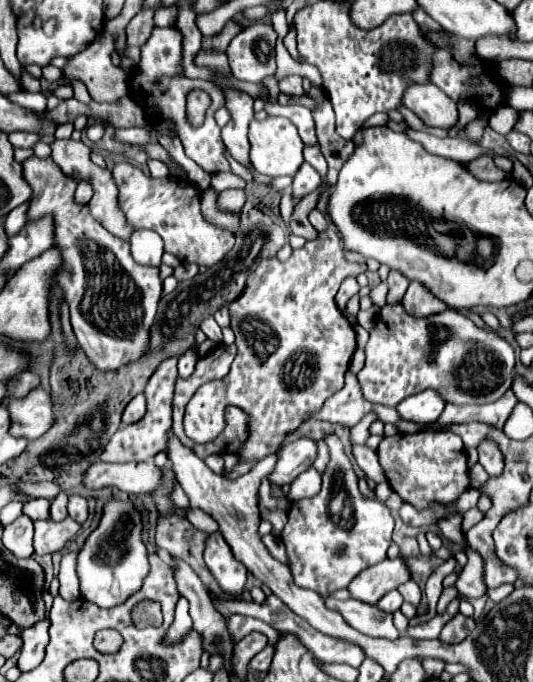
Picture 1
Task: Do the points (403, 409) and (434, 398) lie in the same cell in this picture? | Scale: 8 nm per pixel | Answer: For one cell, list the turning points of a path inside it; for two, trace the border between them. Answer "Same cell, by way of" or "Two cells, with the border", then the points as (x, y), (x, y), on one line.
Same cell, by way of (420, 410)

